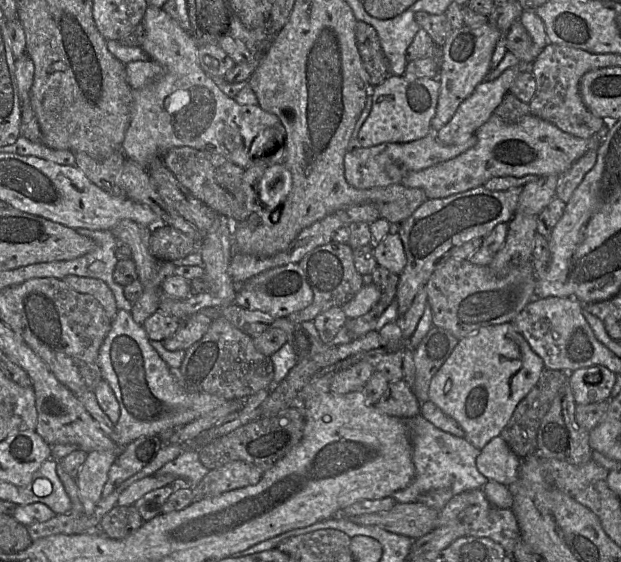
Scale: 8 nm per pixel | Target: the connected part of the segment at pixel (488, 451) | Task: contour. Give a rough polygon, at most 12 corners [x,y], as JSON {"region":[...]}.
{"region":[[499,435],[476,459],[488,481],[509,486],[521,458]]}

